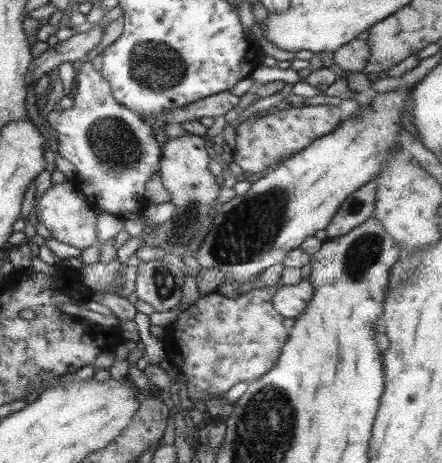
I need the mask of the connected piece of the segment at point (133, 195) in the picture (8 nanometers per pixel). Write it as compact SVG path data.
M85 58L77 66L76 87L72 94L73 106L68 110L53 110L48 118L51 127L59 133L59 153L75 165L77 175L74 182L95 212L105 211L117 217L125 211L142 213L148 204L145 183L155 173L159 173L162 158L162 148L154 136L155 130L113 97L110 83L100 74L101 71L95 69L91 60Z

